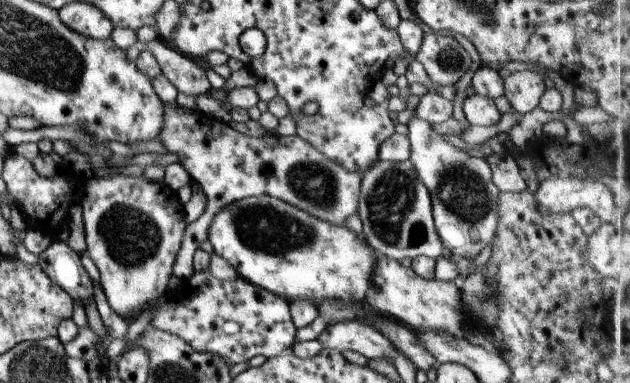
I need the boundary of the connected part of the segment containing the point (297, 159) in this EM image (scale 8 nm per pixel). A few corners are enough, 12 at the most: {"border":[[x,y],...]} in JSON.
{"border":[[163,104],[156,139],[207,199],[173,267],[183,282],[216,213],[272,196],[336,227],[363,173],[296,134],[256,139]]}

